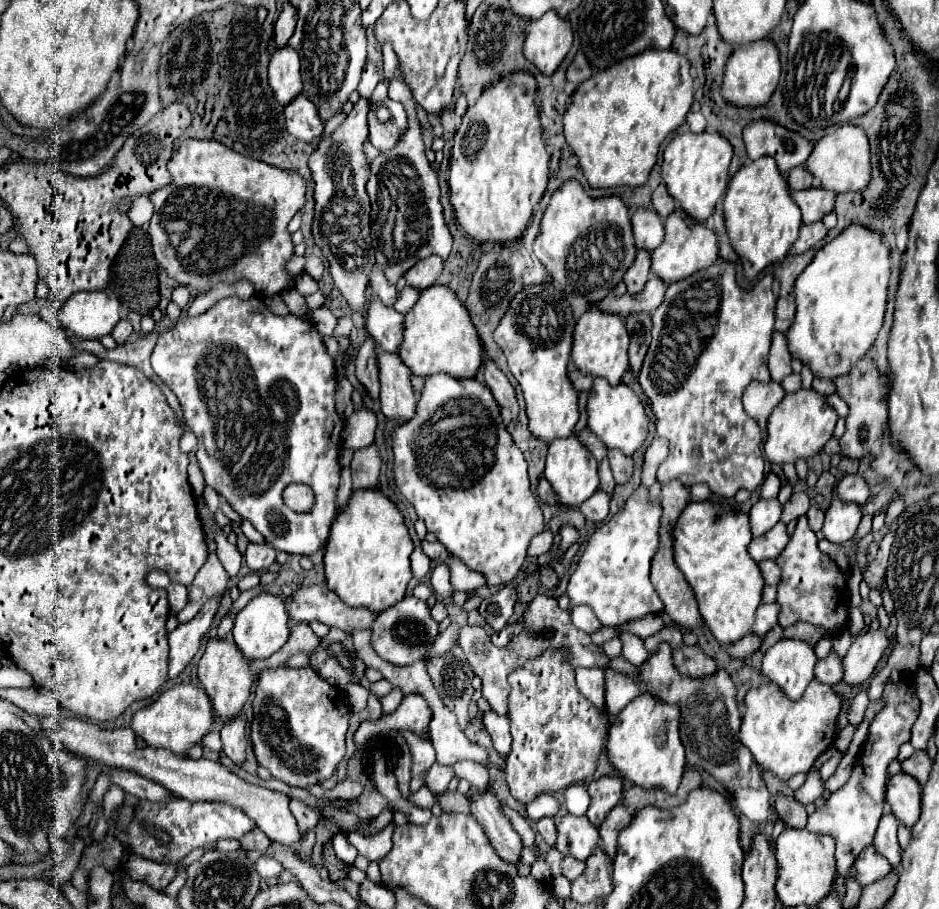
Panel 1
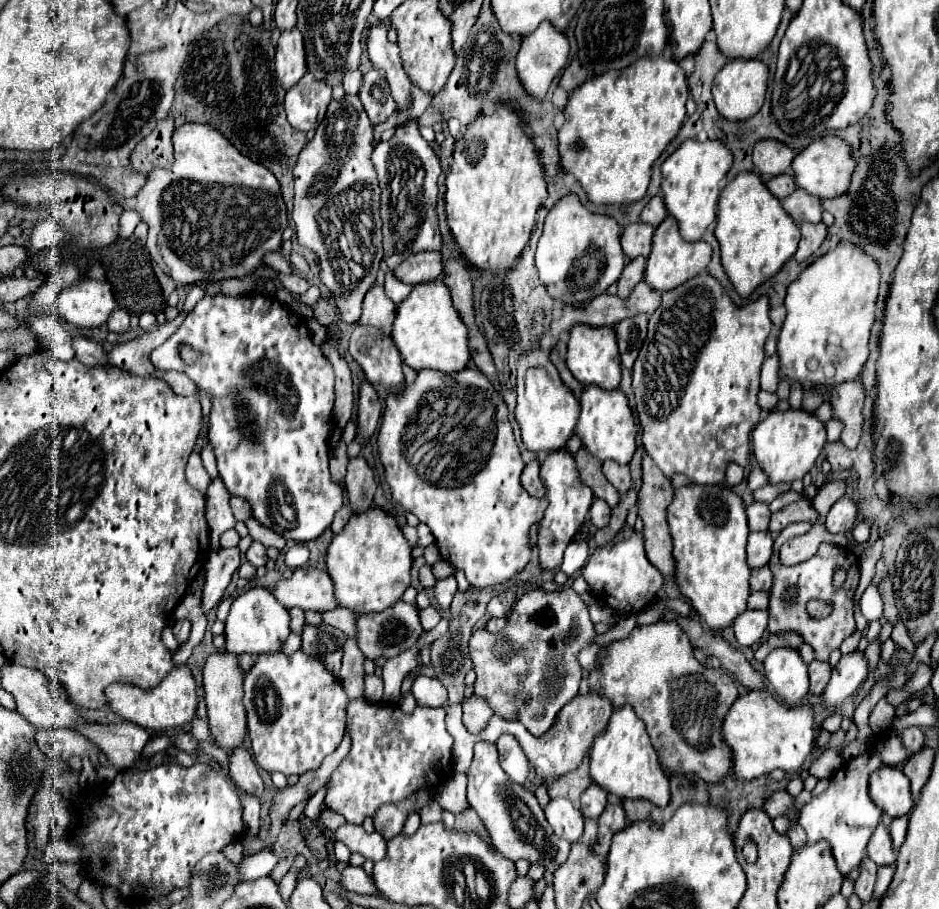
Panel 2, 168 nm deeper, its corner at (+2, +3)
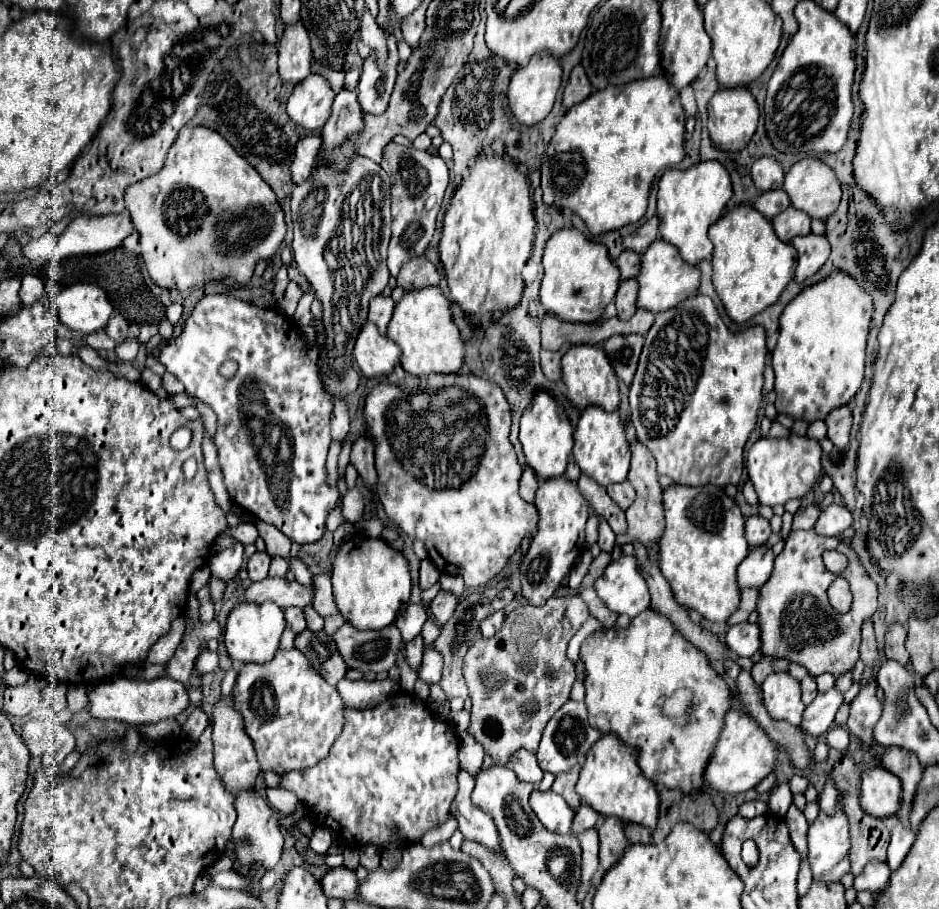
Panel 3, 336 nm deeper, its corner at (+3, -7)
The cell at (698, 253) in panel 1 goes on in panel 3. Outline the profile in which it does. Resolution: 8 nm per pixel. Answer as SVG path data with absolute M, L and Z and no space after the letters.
M658 239L654 241L640 257L642 265L640 265L640 273L636 277L640 291L638 291L638 309L648 309L652 313L660 313L660 311L668 311L672 307L676 307L678 303L682 303L684 299L696 295L698 285L700 285L700 271L698 267L690 267L688 263L682 261L682 257L678 255L678 251L674 251L674 247L670 247L670 243Z

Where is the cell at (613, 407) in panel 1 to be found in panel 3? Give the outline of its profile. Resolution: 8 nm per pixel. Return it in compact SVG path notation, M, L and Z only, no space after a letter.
M588 407L582 411L580 421L574 431L574 461L580 465L582 473L598 481L600 485L622 483L626 481L630 469L630 445L624 435L624 425L618 417L618 411L606 413L600 407Z

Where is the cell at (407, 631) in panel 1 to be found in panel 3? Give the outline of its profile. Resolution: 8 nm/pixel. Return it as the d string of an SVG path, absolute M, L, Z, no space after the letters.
M344 623L332 639L346 665L362 673L388 671L396 663L396 651L402 643L400 631L394 625L378 631L358 631Z

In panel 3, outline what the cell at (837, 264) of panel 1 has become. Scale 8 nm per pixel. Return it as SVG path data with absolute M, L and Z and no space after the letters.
M834 273L820 283L806 287L786 305L780 315L780 337L772 353L778 413L814 423L826 419L836 407L850 403L864 379L870 319L870 297L864 295L850 275L842 273Z

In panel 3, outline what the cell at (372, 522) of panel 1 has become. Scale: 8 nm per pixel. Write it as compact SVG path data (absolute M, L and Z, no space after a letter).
M366 539L360 547L350 547L350 541L344 543L334 561L332 585L338 611L360 631L392 625L398 611L408 603L412 589L406 557L384 539Z

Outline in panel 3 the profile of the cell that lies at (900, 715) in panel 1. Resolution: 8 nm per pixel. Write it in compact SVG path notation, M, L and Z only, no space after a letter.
M820 811L808 829L808 861L814 881L840 881L850 871L850 823L840 811L834 817Z

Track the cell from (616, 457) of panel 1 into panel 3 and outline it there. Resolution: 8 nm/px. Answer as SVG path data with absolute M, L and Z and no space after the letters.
M624 481L624 483L612 483L610 487L606 487L606 491L608 491L608 495L618 503L618 507L622 507L624 511L632 505L632 501L634 501L634 489L632 489L632 485L628 483L628 481Z

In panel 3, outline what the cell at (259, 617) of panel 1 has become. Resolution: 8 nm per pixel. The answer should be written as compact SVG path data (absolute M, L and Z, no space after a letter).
M240 603L236 605L230 615L228 623L224 627L224 645L232 661L240 663L266 663L274 659L278 645L280 645L280 635L286 627L284 621L284 611L276 603Z

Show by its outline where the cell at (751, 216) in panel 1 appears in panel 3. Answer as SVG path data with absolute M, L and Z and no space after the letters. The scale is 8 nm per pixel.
M738 205L710 227L708 237L714 243L712 283L734 323L746 323L778 301L794 277L796 255L790 243L786 245L774 235L768 219L762 219L752 205Z

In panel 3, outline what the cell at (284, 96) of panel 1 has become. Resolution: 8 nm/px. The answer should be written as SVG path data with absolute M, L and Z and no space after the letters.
M300 21L286 25L284 35L280 39L278 53L280 53L278 55L280 77L284 81L290 81L296 85L310 75L310 63L312 63L310 37L306 27Z

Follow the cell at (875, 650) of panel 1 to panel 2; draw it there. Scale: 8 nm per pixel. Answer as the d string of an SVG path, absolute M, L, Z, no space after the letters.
M863 651L843 655L841 661L833 667L829 685L823 691L825 705L837 705L845 701L849 695L857 691L857 687L867 679L867 675L869 675L869 661Z

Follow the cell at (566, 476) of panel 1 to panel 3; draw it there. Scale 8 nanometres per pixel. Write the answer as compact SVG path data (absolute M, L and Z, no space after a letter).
M546 479L536 491L534 505L538 509L538 531L532 537L530 549L520 563L520 583L522 595L530 605L546 603L554 591L562 585L576 559L584 551L584 527L588 521L588 501L580 495L578 485L560 479Z

